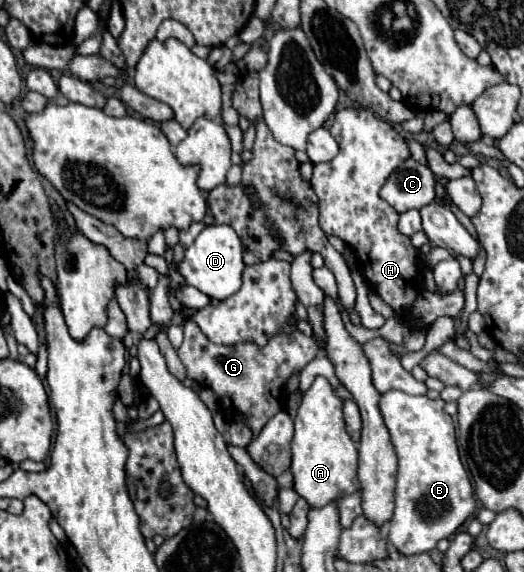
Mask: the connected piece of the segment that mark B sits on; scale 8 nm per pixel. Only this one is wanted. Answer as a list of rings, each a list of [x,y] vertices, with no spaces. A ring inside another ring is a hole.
[[[389,390],[381,394],[379,400],[379,410],[399,460],[389,542],[401,554],[433,550],[441,538],[453,536],[477,508],[470,476],[459,458],[453,418],[443,408],[445,402],[441,398],[431,400],[427,396],[411,396],[401,390]]]

